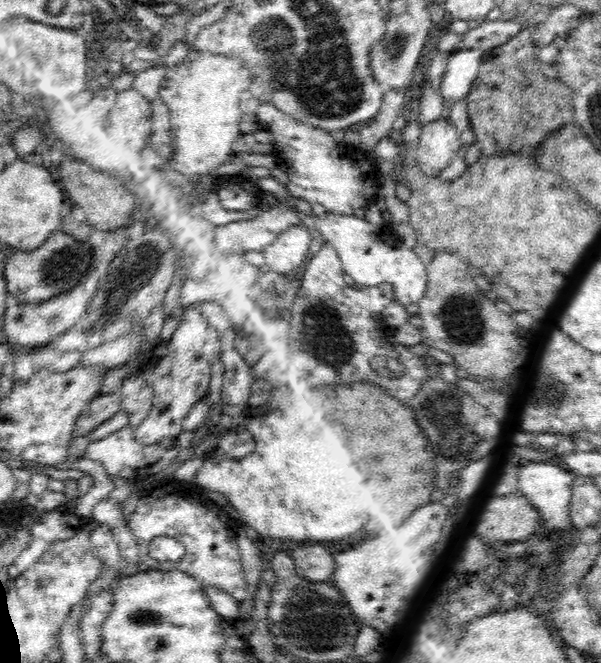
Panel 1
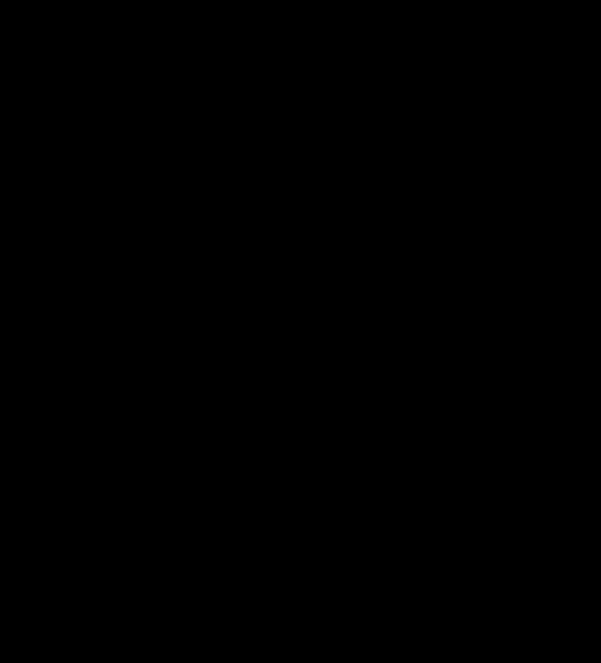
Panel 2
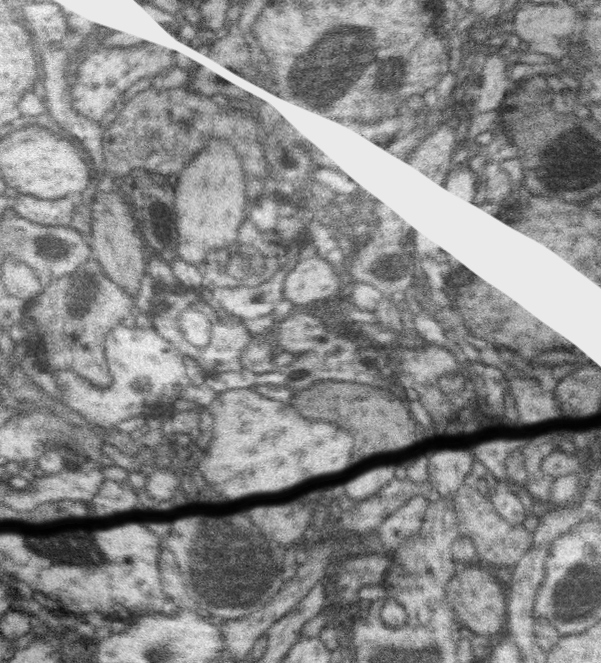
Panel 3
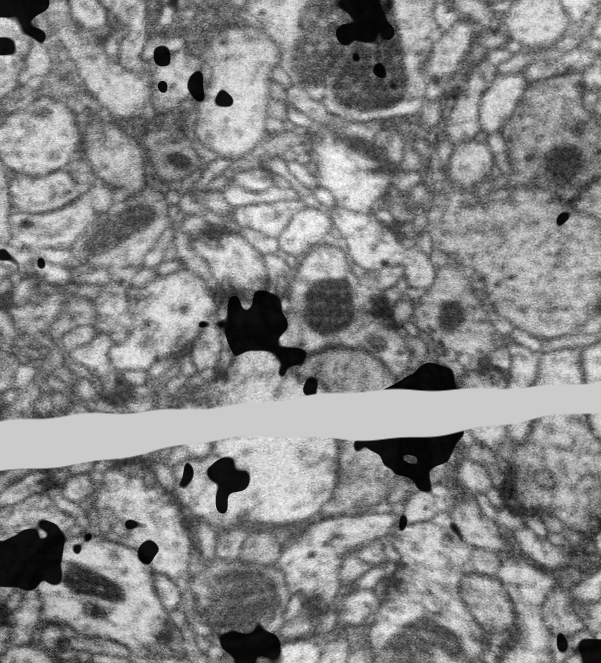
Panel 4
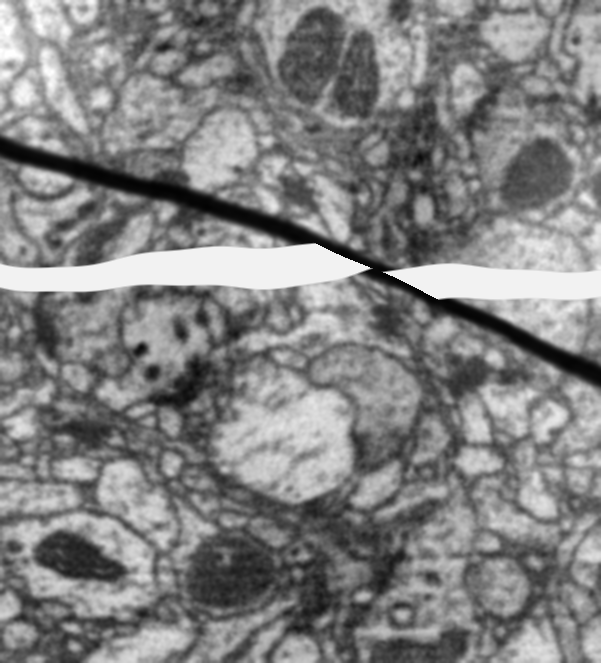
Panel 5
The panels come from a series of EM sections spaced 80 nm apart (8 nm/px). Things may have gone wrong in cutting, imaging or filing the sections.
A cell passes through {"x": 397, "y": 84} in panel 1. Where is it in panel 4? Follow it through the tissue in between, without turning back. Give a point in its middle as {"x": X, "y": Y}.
{"x": 446, "y": 58}

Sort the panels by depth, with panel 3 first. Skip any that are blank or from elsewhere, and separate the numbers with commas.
3, 5, 4, 1

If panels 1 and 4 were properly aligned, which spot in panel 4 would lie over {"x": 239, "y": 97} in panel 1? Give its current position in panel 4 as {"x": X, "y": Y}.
{"x": 277, "y": 70}

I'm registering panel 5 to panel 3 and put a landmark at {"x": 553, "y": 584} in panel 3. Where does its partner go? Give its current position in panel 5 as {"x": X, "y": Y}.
{"x": 587, "y": 565}

